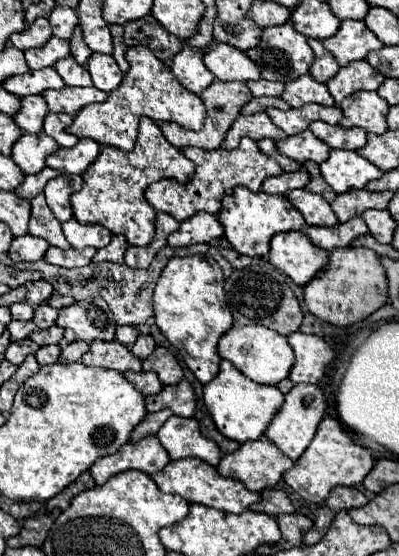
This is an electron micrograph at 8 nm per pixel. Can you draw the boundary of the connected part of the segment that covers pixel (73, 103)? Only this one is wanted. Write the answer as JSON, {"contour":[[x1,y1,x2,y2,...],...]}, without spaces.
{"contour":[[88,86,88,88,62,88,62,90,46,90,42,92,42,98,48,104,50,112,66,112,74,116,82,106,92,102,104,102,108,98,106,92]]}

